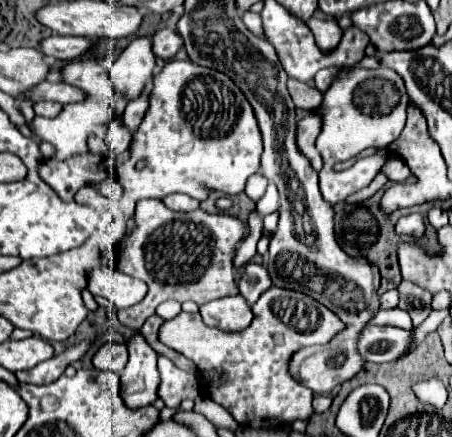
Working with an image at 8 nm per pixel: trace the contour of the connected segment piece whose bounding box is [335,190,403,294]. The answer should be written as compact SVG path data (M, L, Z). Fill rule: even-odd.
M381 190L369 200L365 200L363 204L347 204L347 202L335 204L335 238L337 238L337 244L343 248L343 252L355 258L363 256L365 260L371 260L379 268L381 272L379 294L383 294L387 290L393 290L401 282L401 272L399 272L397 254L395 254L399 236L393 232L393 224L399 220L399 216L403 216L403 210L397 210L385 216L379 208L379 202L381 202Z

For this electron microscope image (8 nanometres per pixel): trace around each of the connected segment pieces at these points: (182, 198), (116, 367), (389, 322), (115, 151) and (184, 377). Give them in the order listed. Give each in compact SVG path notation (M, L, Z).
M169 194L163 204L175 212L191 212L195 208L199 208L199 202L187 194Z
M105 344L95 356L93 356L93 366L97 370L107 370L107 372L121 372L127 364L127 348L125 344Z
M393 308L393 310L379 310L377 316L373 320L369 320L369 324L377 324L377 326L393 326L393 328L413 328L413 322L409 318L409 314L405 310Z
M109 128L105 134L105 146L113 156L119 156L129 146L131 134L127 128Z
M157 356L157 368L161 374L159 398L165 402L165 406L179 410L181 400L199 396L199 384L193 374L175 368L175 364L171 364L171 360L165 356Z

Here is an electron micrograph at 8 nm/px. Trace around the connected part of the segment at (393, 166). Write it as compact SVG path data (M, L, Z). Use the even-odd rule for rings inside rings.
M387 160L381 168L381 172L391 180L391 182L403 182L411 172L403 160Z

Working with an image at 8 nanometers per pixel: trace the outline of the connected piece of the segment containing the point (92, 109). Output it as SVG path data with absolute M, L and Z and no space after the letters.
M89 58L89 60L65 64L61 68L61 76L63 76L63 82L87 92L87 100L83 100L79 104L65 104L63 110L59 112L59 116L55 116L55 118L35 116L33 130L41 140L55 144L57 160L67 160L69 156L89 152L89 146L87 146L89 136L101 138L101 134L109 126L109 122L114 118L122 117L123 110L127 106L127 98L123 96L123 92L115 92L111 78L109 78L109 70L103 66L101 58Z

